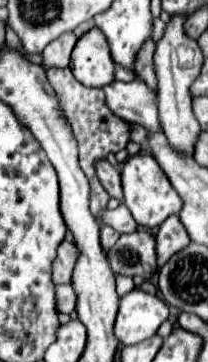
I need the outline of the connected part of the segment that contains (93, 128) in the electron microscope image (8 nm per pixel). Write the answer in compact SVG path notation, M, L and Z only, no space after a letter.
M63 67L63 69L51 68L46 73L47 81L49 81L49 85L53 85L53 91L59 99L61 113L63 113L65 121L69 123L69 127L71 127L77 143L79 143L79 165L81 165L83 173L87 175L89 187L91 187L89 207L91 207L91 213L97 215L107 207L109 195L105 193L103 185L99 183L99 177L95 173L95 163L101 161L101 159L107 159L109 153L117 153L117 151L127 147L127 143L131 141L131 123L127 123L125 119L111 113L111 109L105 103L103 89L89 89L89 87L81 85L73 77L69 67Z

